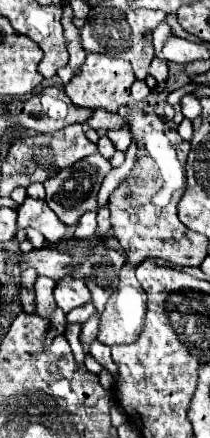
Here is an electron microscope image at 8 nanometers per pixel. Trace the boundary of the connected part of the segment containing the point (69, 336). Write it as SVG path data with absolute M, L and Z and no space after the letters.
M69 324L65 331L65 337L69 342L69 345L72 349L75 360L78 364L84 364L85 354L82 350L79 335L82 329L80 324Z

